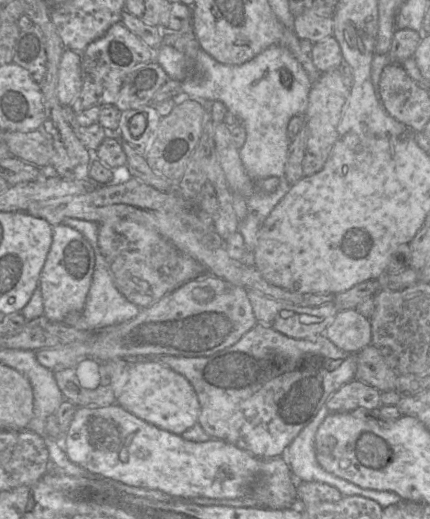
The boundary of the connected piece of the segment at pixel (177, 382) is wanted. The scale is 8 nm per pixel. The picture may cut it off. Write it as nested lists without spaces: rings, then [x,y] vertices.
[[[139,360],[129,367],[129,379],[117,404],[138,418],[170,433],[181,435],[198,423],[201,407],[191,383],[181,374],[152,360]]]

